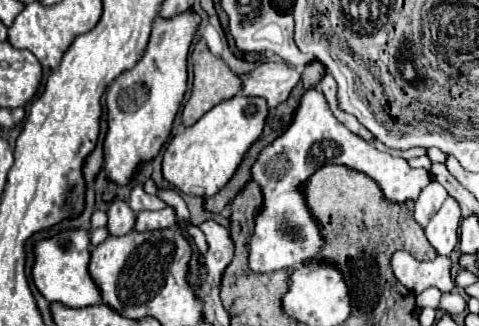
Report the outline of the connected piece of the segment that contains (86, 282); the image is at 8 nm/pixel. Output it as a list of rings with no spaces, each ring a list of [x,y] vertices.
[[[66,231],[56,237],[44,239],[36,243],[36,263],[32,267],[32,277],[38,291],[50,301],[60,303],[64,307],[82,309],[90,305],[98,305],[102,301],[100,289],[88,273],[90,263],[90,237],[86,231]]]

